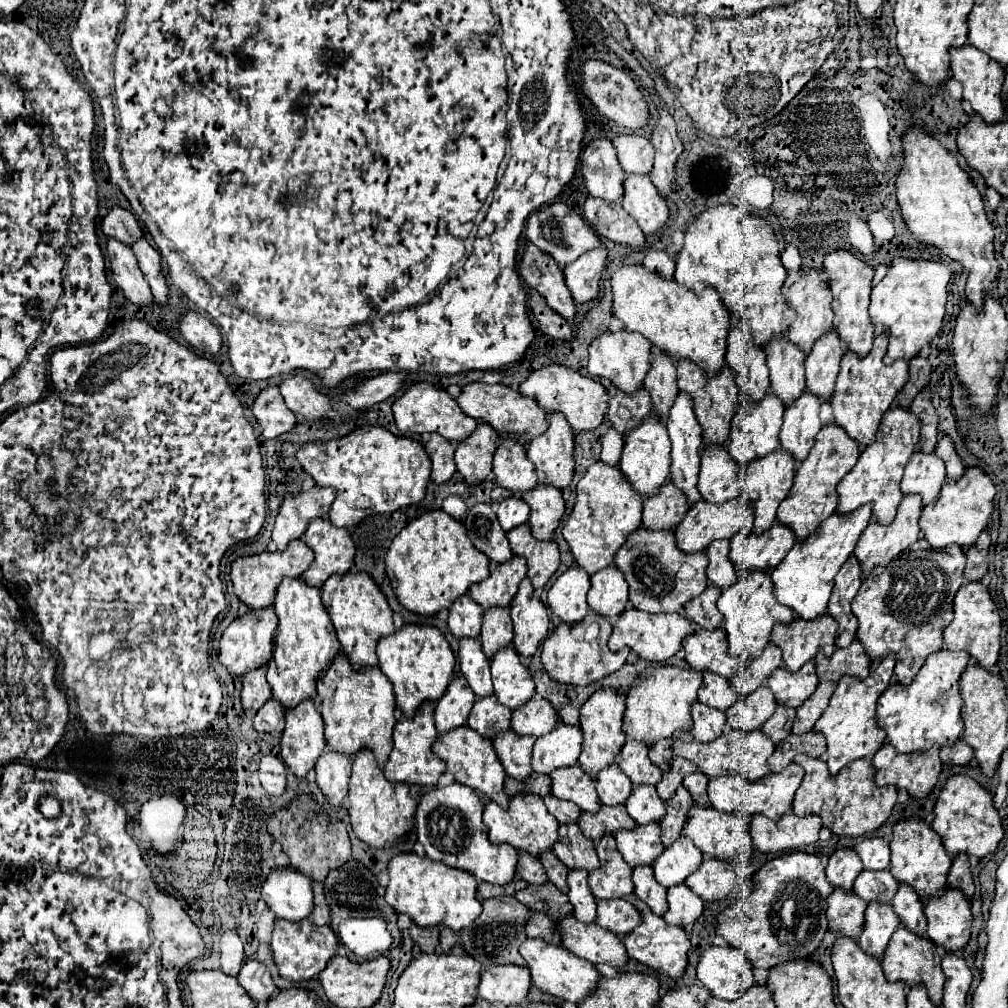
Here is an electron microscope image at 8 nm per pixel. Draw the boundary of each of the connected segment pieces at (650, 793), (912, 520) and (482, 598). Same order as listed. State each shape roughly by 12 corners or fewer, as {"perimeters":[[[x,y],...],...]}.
{"perimeters":[[[639,785],[627,799],[637,825],[659,823],[665,805],[653,785]],[[905,495],[889,527],[863,531],[855,557],[863,577],[921,537],[921,497]],[[515,555],[497,565],[469,597],[485,611],[509,607],[525,573]]]}

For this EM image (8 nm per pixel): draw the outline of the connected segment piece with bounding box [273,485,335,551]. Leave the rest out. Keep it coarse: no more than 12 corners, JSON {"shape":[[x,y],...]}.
{"shape":[[335,491],[287,495],[273,541],[283,551],[311,519],[327,519]]}

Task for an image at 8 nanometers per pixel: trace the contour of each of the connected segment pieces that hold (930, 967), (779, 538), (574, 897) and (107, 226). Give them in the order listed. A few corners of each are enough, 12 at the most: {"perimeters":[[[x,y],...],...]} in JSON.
{"perimeters":[[[903,925],[881,967],[885,977],[923,985],[933,1005],[943,999],[941,955],[933,941]],[[785,525],[737,531],[731,561],[741,571],[775,569],[795,537]],[[569,871],[569,903],[581,923],[595,921],[585,871]],[[109,209],[101,221],[107,237],[133,245],[143,237],[135,215]]]}

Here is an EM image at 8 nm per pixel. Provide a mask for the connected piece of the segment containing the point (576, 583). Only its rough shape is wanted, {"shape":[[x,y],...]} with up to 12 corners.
{"shape":[[569,567],[549,589],[549,607],[563,623],[587,615],[589,575]]}

